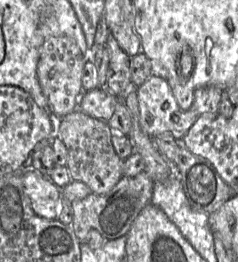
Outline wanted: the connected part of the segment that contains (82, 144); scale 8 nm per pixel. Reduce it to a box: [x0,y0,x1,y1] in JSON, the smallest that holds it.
[55,108,123,195]

